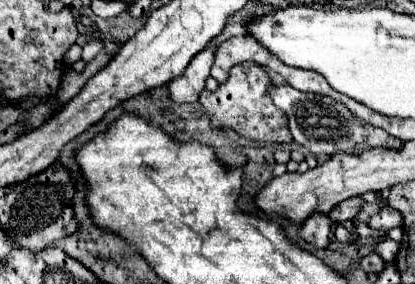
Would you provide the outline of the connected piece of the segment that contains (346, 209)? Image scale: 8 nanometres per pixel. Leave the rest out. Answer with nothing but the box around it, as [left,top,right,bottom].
[330,198,364,222]

